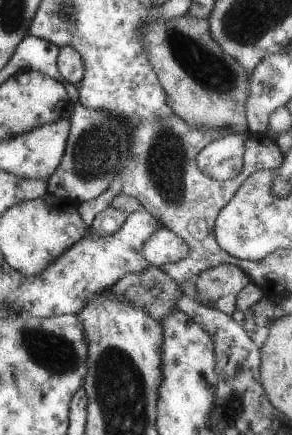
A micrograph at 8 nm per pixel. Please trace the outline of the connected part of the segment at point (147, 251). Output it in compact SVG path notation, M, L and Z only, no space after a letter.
M161 228L145 242L142 255L155 267L176 263L189 254L189 245L172 230Z

